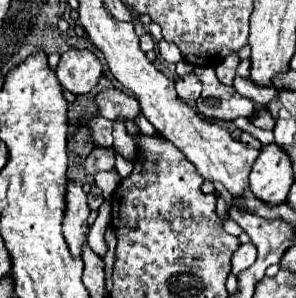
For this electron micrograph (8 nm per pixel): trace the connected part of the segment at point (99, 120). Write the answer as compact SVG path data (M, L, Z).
M97 116L91 120L89 126L89 134L95 142L95 146L103 146L103 148L111 148L113 146L113 122L109 122L103 116Z

